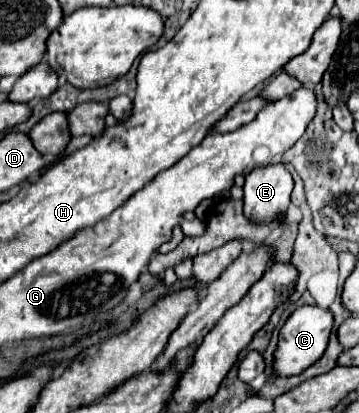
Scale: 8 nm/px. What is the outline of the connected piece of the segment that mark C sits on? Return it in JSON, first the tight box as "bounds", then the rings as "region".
{"bounds":[273,306,333,376],"region":[[[299,306],[285,322],[285,326],[279,332],[279,348],[275,352],[275,362],[273,368],[279,376],[293,376],[293,374],[301,374],[307,366],[311,366],[313,362],[317,362],[329,342],[331,336],[331,328],[333,328],[333,314],[331,310],[319,308],[319,306]]]}

